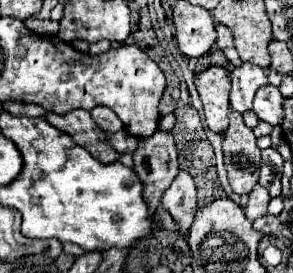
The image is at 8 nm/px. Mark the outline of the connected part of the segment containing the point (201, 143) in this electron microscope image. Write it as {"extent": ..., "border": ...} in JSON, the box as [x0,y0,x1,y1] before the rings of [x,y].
{"extent":[173,105,223,207],"border":[[[181,105],[175,109],[175,129],[173,129],[173,137],[177,143],[177,151],[179,151],[179,167],[187,169],[187,173],[193,177],[195,185],[197,185],[197,201],[199,207],[215,201],[217,197],[223,197],[223,187],[217,185],[219,177],[217,177],[217,169],[215,169],[215,153],[211,143],[205,137],[199,113],[193,105]]]}

